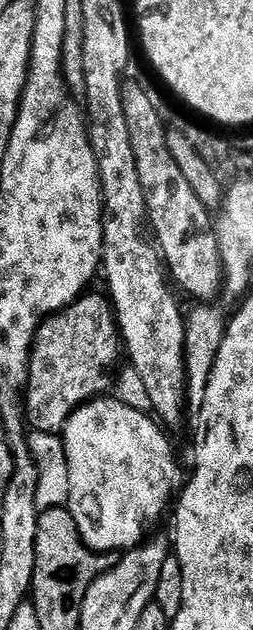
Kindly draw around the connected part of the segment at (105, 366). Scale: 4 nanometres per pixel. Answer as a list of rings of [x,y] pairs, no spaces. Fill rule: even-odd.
[[[84,294],[58,315],[46,319],[35,334],[25,388],[25,419],[31,431],[62,432],[71,412],[93,399],[106,396],[115,386],[117,372],[121,367],[121,332],[110,298],[106,294],[91,294]]]

